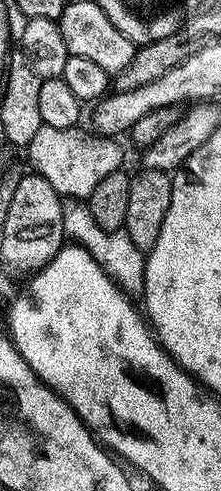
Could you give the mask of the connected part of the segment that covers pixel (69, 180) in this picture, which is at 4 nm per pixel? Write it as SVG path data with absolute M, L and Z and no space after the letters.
M43 124L26 147L25 153L33 164L32 171L51 183L60 197L87 200L104 177L122 169L123 150L116 139L107 136L86 139L71 131L69 128L55 129Z

